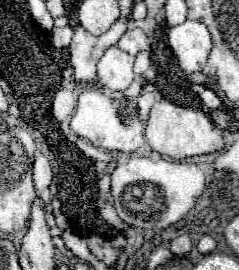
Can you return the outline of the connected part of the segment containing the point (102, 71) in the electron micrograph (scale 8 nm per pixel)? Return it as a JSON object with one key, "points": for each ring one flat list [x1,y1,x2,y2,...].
{"points":[[118,47,106,49,98,61,98,81,112,91,126,91,134,79,134,57]]}

